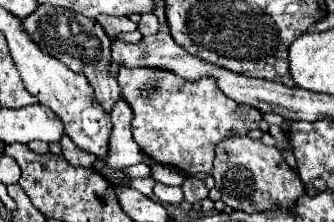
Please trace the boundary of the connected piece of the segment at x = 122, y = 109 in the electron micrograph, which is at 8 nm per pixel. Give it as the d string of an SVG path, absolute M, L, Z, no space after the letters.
M118 101L112 109L112 135L110 135L110 143L108 143L108 155L104 159L104 167L102 167L102 175L108 177L110 181L114 181L118 187L124 187L126 179L130 179L124 169L130 165L136 165L142 161L144 153L142 149L136 145L136 141L132 139L132 131L130 131L130 119L132 119L132 109L126 101Z

